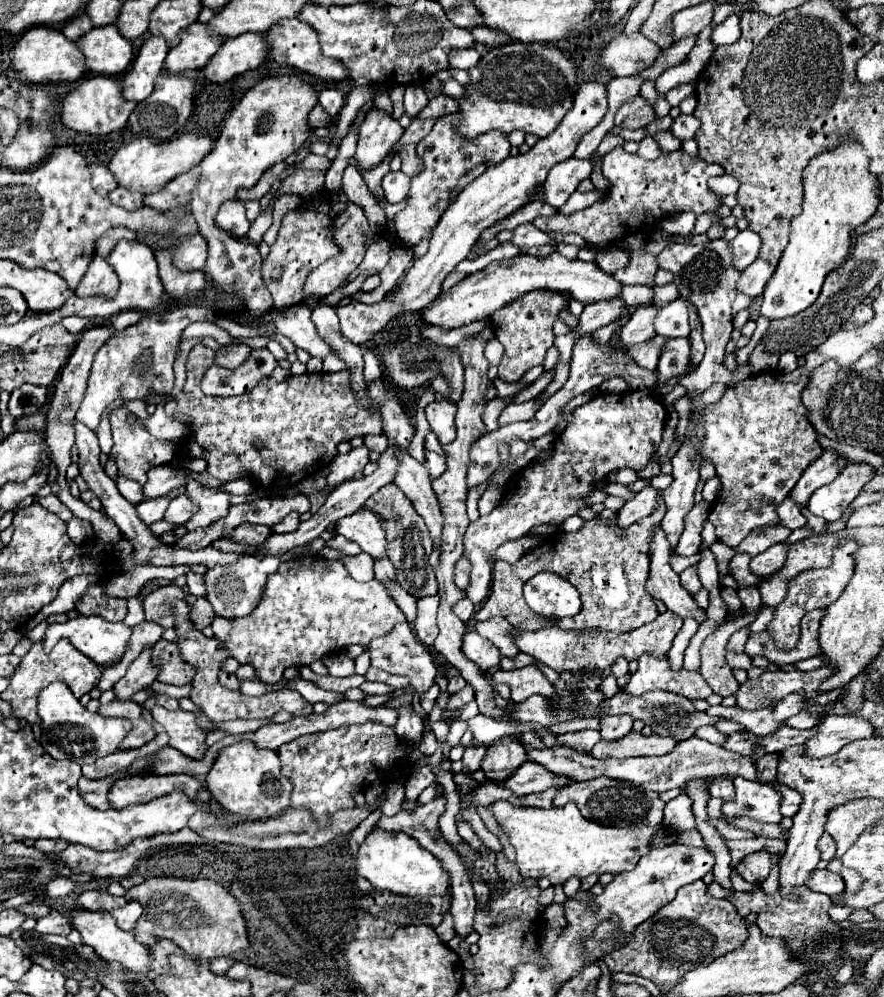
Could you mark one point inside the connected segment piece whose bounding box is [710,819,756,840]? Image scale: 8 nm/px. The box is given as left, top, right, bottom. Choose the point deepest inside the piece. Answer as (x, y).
(726, 831)

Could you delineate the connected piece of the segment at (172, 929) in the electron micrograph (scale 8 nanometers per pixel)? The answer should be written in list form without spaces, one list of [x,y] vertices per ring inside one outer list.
[[[151,877],[129,889],[127,899],[137,899],[145,909],[141,921],[135,925],[135,937],[139,943],[153,945],[153,935],[159,935],[171,939],[183,953],[199,961],[229,957],[249,947],[247,923],[239,901],[223,885],[211,879]]]

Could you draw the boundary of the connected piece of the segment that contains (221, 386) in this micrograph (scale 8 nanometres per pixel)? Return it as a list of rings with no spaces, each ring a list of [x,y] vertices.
[[[253,349],[251,355],[233,371],[211,365],[203,375],[201,389],[205,395],[215,395],[215,397],[241,395],[253,389],[263,377],[269,377],[275,365],[277,361],[269,353],[269,349]]]

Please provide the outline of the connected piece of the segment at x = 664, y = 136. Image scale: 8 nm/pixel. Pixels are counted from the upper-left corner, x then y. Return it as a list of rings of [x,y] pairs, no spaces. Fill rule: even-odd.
[[[661,131],[661,133],[653,135],[653,139],[659,141],[659,147],[661,147],[663,153],[671,153],[671,151],[681,149],[681,143],[679,143],[679,141],[669,133],[669,131]]]

